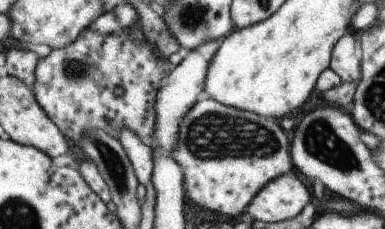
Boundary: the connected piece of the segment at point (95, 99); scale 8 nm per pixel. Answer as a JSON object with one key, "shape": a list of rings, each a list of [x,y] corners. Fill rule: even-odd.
{"shape":[[[135,27],[123,30],[119,35],[99,35],[87,29],[79,33],[77,40],[70,45],[53,48],[47,57],[37,59],[30,90],[45,116],[75,145],[81,141],[83,133],[93,129],[105,131],[113,139],[118,139],[121,129],[129,129],[138,138],[149,137],[154,131],[156,91],[172,67],[168,59],[155,55],[153,45],[145,41],[142,33],[135,33]],[[117,87],[121,89],[119,95],[115,95]]]}

